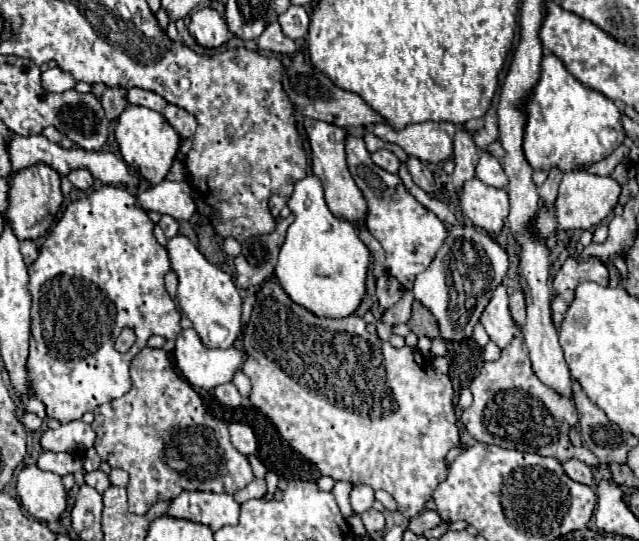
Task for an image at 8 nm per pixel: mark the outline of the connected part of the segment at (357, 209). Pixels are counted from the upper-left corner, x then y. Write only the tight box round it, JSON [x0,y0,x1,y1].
[305,120,367,228]

